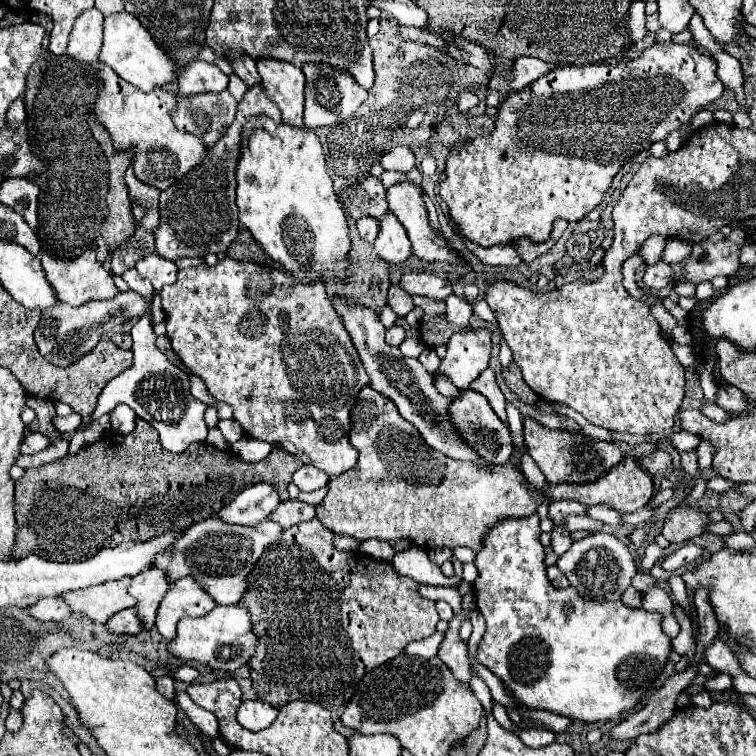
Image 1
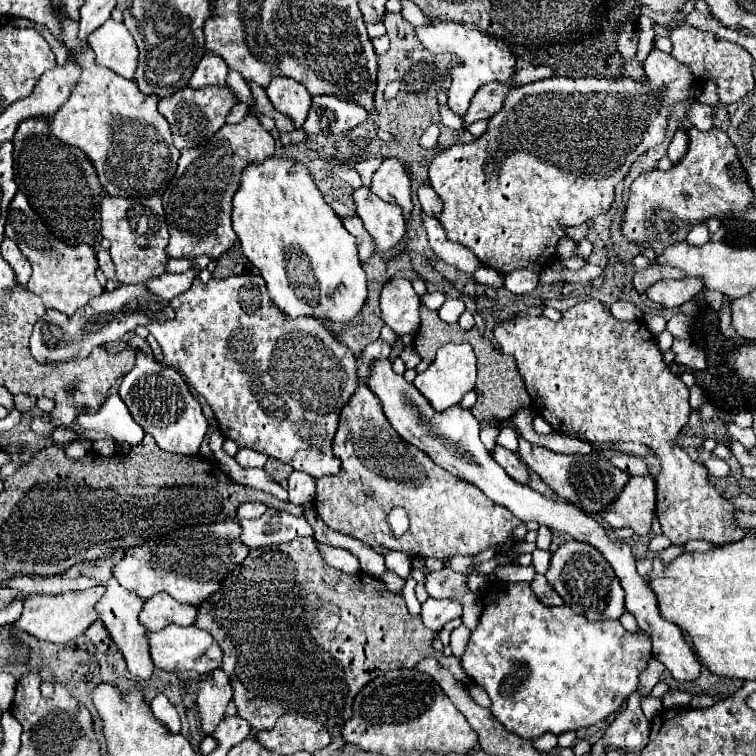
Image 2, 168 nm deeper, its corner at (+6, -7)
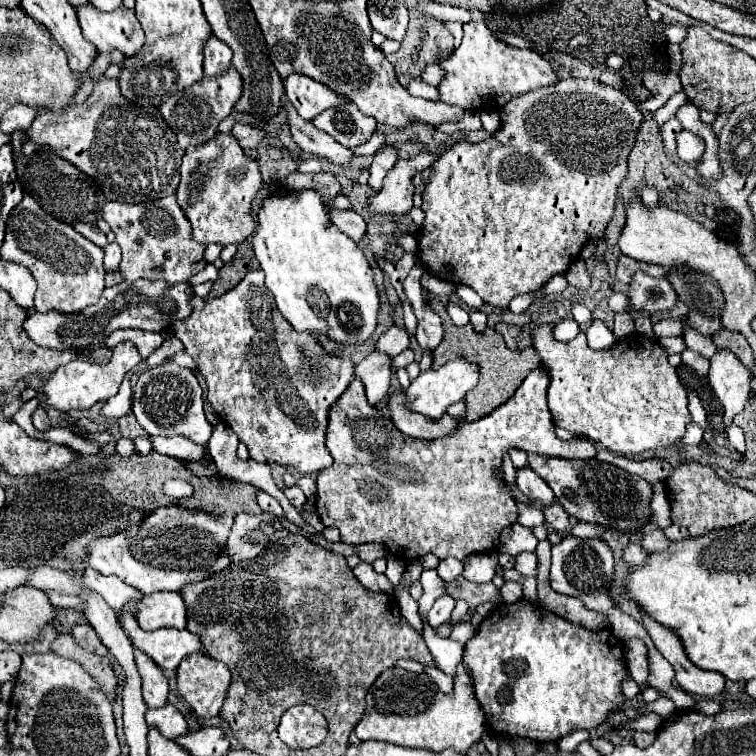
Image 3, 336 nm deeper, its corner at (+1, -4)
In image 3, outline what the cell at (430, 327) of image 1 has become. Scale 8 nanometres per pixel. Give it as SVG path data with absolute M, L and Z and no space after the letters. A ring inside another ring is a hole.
M430 297L430 309L440 315L442 319L442 325L444 325L444 339L442 343L438 345L438 349L432 351L432 357L434 357L434 363L432 363L432 369L438 369L442 367L444 363L448 363L452 357L466 357L468 361L476 363L478 369L480 369L480 381L478 381L478 387L474 387L466 397L464 397L464 403L466 403L466 417L464 421L472 423L476 419L482 419L484 415L488 415L490 411L494 411L496 407L500 407L502 403L508 401L508 397L514 395L514 391L522 385L522 381L526 379L526 375L536 369L540 365L540 357L534 353L532 347L524 349L524 351L512 351L506 347L504 339L490 327L486 327L484 333L476 333L472 329L472 325L464 325L464 327L456 327L448 313L446 313L446 307L440 303L438 297Z

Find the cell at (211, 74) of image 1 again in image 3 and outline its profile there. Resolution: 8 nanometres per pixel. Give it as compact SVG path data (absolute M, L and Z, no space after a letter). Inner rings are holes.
M214 35L204 43L202 55L204 55L204 73L208 77L214 77L226 71L232 61L232 49Z

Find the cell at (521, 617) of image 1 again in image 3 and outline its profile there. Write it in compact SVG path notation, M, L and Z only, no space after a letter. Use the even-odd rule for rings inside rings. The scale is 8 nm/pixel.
M534 603L498 605L490 617L480 623L478 633L464 647L464 665L476 683L476 697L486 713L490 733L504 733L508 737L526 737L536 743L556 743L560 737L578 731L594 729L608 713L624 705L620 681L628 677L624 663L622 641L612 631L590 631L582 625L568 623Z

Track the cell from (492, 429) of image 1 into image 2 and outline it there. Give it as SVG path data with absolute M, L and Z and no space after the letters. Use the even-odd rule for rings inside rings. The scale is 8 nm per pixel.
M495 446L495 450L491 452L491 456L495 458L495 462L515 480L521 484L527 484L527 470L521 466L519 458L515 452L503 448L503 446Z

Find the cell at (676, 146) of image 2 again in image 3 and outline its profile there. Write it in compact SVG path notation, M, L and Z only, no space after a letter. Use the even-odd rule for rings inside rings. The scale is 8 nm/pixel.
M684 129L676 137L676 151L682 161L688 161L688 163L700 161L702 153L704 153L704 143L700 141L700 137L696 137L696 133L688 133Z

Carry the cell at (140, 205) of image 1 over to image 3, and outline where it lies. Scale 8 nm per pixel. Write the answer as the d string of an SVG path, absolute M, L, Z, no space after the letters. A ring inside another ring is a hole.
M174 195L140 205L120 205L116 201L106 203L102 213L122 249L120 271L126 279L164 279L174 285L188 281L188 277L204 269L206 245L192 241L192 229Z

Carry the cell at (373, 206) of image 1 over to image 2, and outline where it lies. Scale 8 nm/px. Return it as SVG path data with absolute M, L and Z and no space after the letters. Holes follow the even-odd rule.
M325 178L317 182L319 190L323 192L325 202L335 210L335 214L345 220L347 216L355 216L355 202L353 202L353 188L339 180L339 178Z

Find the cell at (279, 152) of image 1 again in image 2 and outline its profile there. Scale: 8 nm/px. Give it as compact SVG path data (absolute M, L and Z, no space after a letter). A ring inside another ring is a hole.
M269 156L263 164L249 164L243 170L239 188L233 196L231 220L243 254L259 268L273 304L287 316L313 316L329 318L333 322L349 322L361 312L367 298L367 278L357 258L355 238L345 230L341 218L323 200L323 194L315 186L307 166L293 158L279 156Z

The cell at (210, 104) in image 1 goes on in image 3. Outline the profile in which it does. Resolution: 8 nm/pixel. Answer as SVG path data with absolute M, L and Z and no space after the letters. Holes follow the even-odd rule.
M228 67L224 73L216 77L202 77L192 87L174 93L158 107L158 111L162 119L168 123L168 127L174 129L178 145L186 149L190 145L200 145L216 137L218 123L232 113L232 107L240 99L240 95L242 95L242 77L234 67Z

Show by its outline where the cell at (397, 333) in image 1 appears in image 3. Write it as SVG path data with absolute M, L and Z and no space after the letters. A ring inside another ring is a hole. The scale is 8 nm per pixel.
M372 351L362 363L356 365L356 377L364 383L366 397L372 407L388 401L388 397L390 397L392 369L390 369L388 361L390 361L390 357L386 353Z

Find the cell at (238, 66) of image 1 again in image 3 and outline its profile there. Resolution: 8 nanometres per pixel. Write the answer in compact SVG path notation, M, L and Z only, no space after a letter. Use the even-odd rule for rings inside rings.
M290 105L288 109L288 125L292 131L294 141L304 153L312 153L318 157L328 159L336 167L350 167L354 155L350 149L344 149L340 143L336 143L328 133L316 129L312 123L304 121L296 109Z

